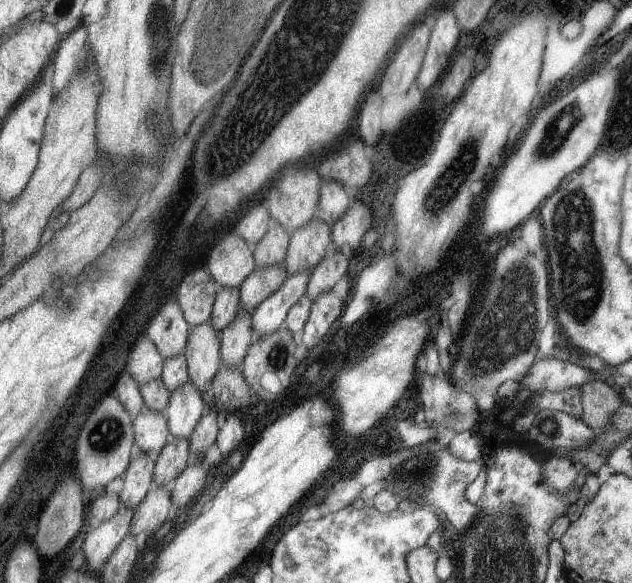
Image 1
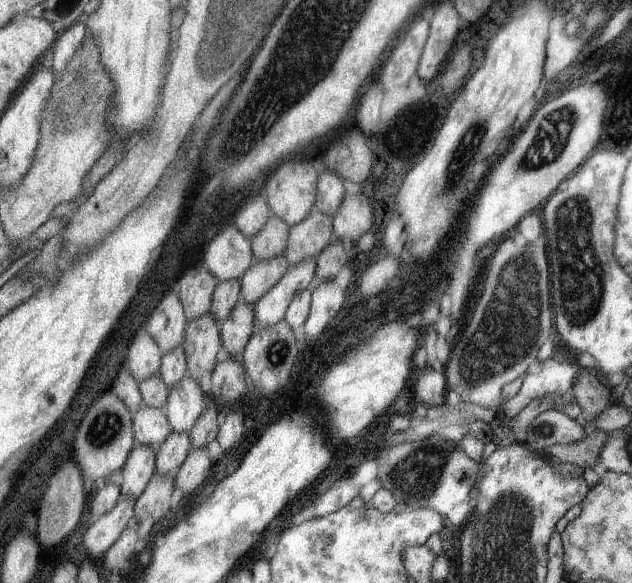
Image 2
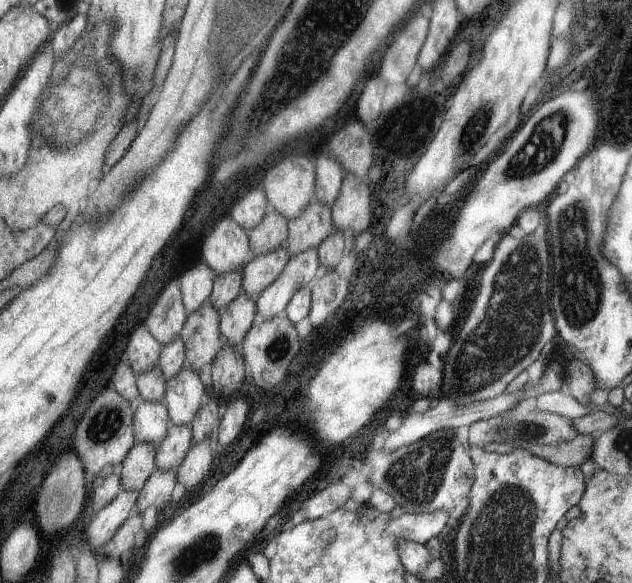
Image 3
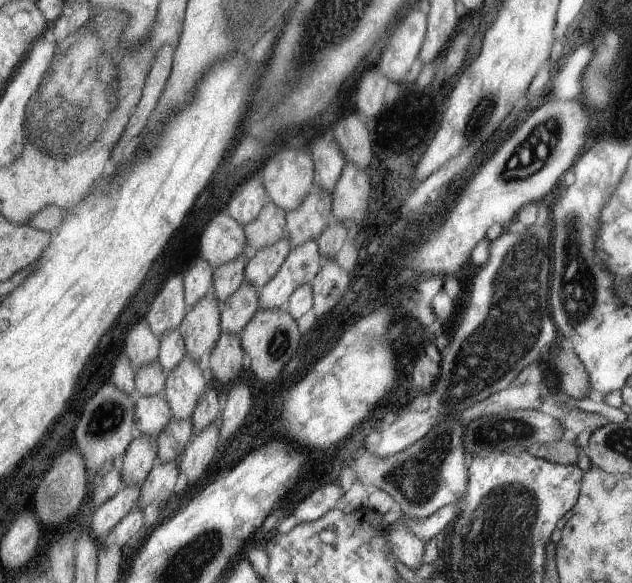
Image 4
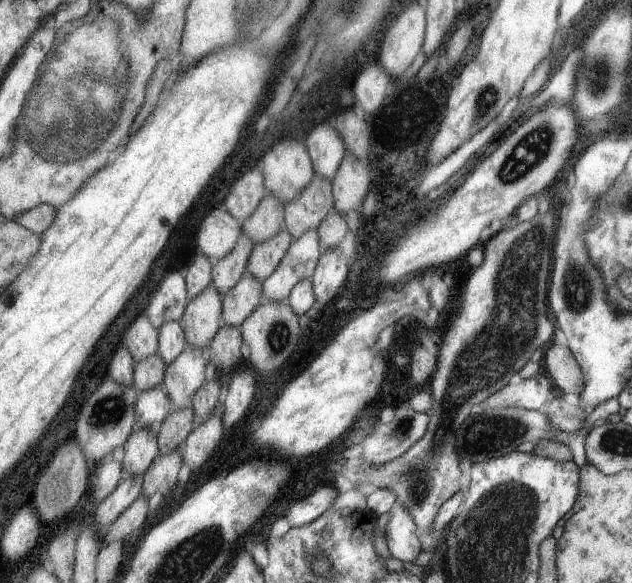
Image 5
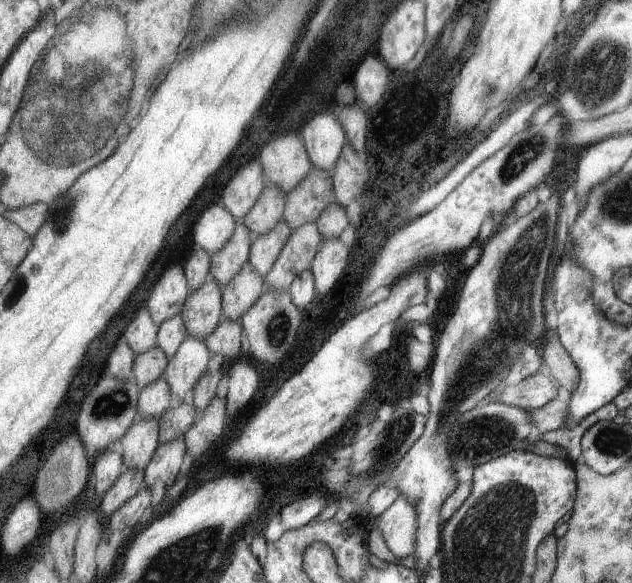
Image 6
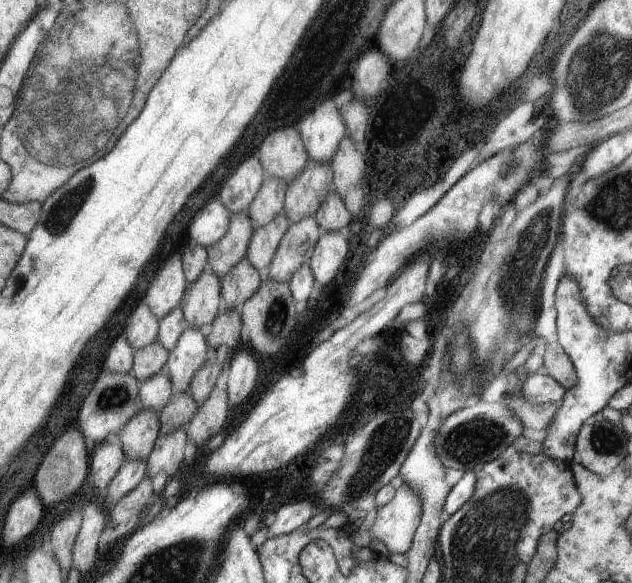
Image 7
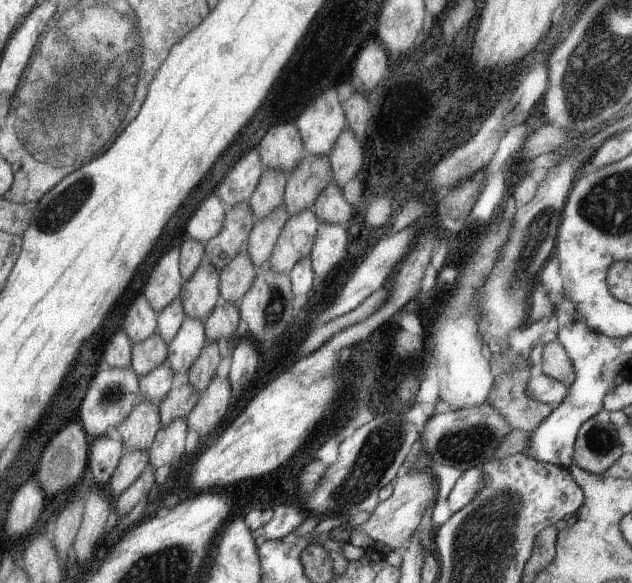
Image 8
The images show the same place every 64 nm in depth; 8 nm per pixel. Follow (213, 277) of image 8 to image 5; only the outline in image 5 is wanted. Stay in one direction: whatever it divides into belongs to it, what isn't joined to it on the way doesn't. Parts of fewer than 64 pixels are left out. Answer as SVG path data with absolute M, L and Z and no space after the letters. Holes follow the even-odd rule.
M210 285L194 300L187 301L179 323L190 346L201 349L210 346L222 325L221 299L222 295Z

